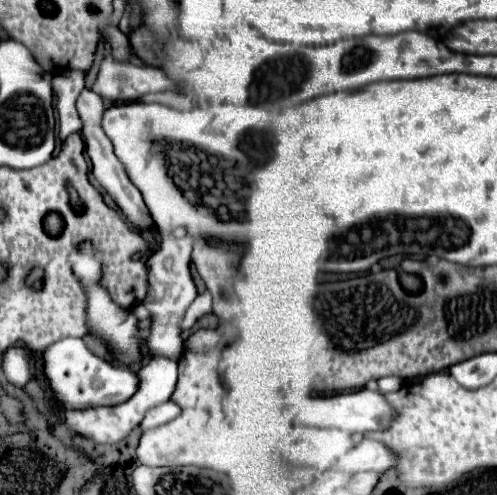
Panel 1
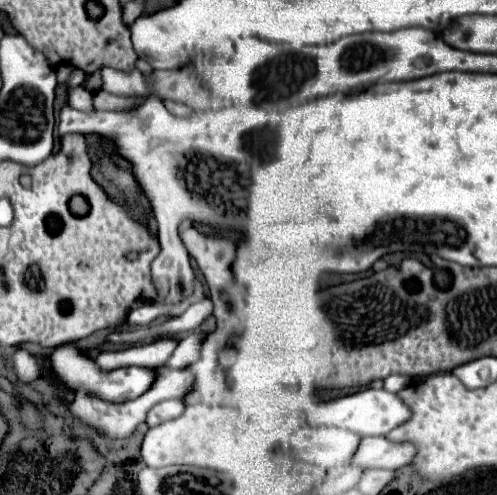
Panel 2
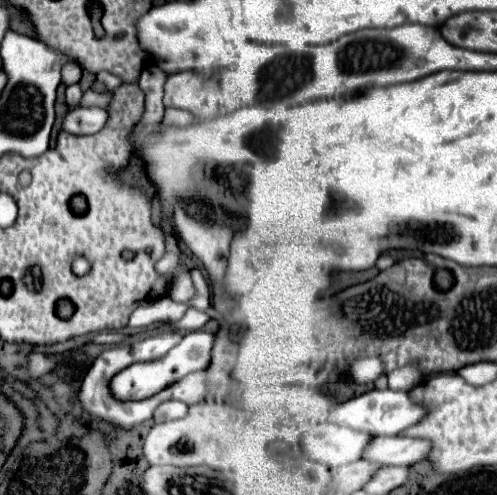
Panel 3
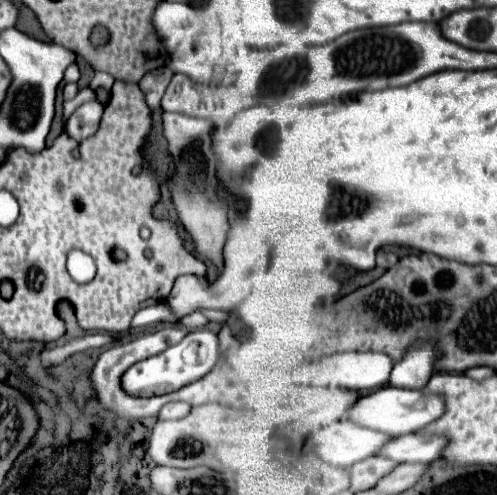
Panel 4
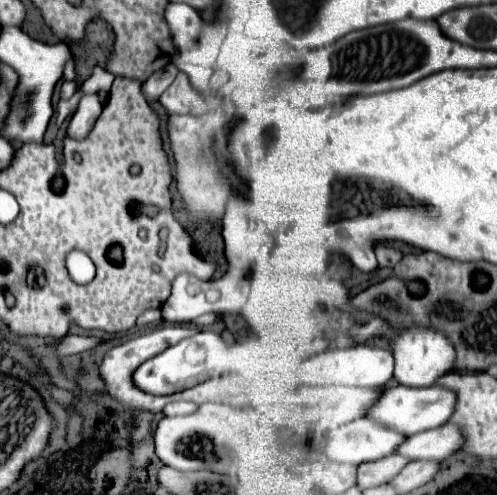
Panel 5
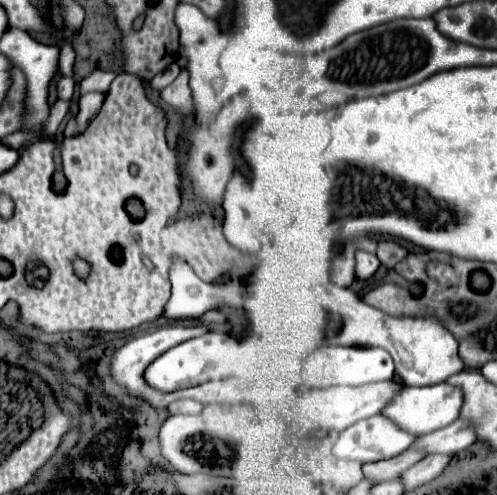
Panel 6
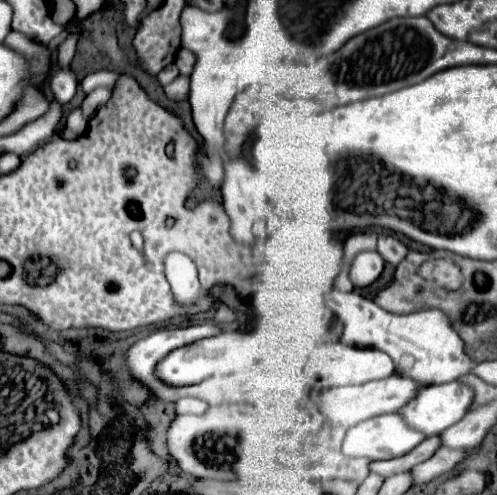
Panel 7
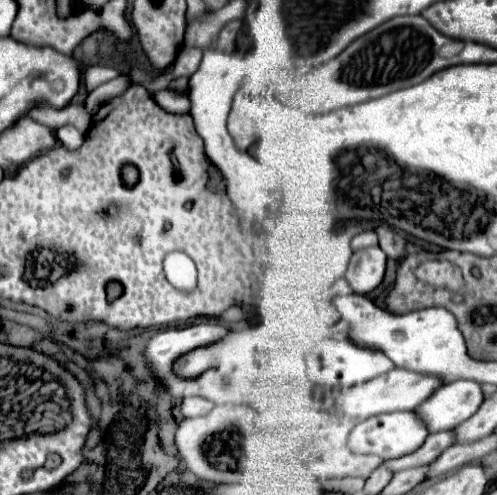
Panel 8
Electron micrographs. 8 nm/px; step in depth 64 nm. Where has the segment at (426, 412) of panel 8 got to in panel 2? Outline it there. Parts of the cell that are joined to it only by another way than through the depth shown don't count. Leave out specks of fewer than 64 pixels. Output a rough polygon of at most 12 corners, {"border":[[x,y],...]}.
{"border":[[368,390],[322,404],[310,424],[386,436],[412,412],[398,394]]}

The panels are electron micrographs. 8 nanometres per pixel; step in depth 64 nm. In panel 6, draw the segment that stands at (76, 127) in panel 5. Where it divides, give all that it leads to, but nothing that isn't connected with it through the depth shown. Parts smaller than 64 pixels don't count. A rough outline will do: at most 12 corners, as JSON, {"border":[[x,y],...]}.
{"border":[[98,92],[80,98],[80,132],[100,110]]}

